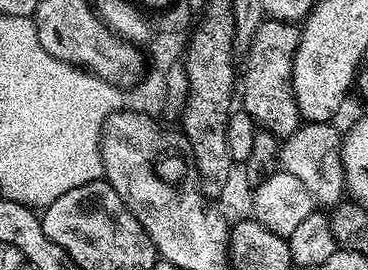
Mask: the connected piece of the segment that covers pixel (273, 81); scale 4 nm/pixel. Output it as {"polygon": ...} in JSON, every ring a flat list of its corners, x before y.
{"polygon":[[267,17,256,30,246,54,246,72,240,82,240,106,254,117,261,129,285,140,303,125,304,119,294,95,292,70,300,44,301,29,295,23]]}

